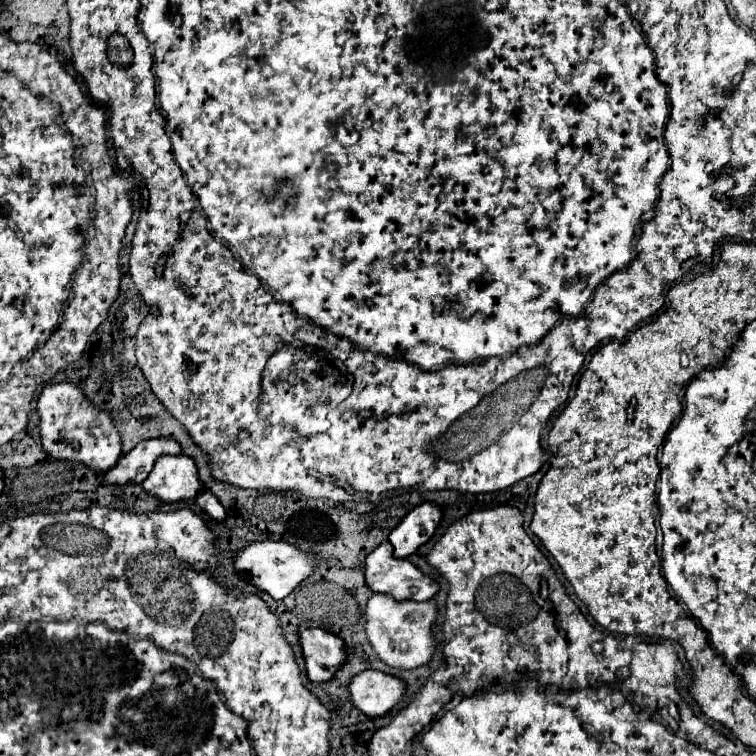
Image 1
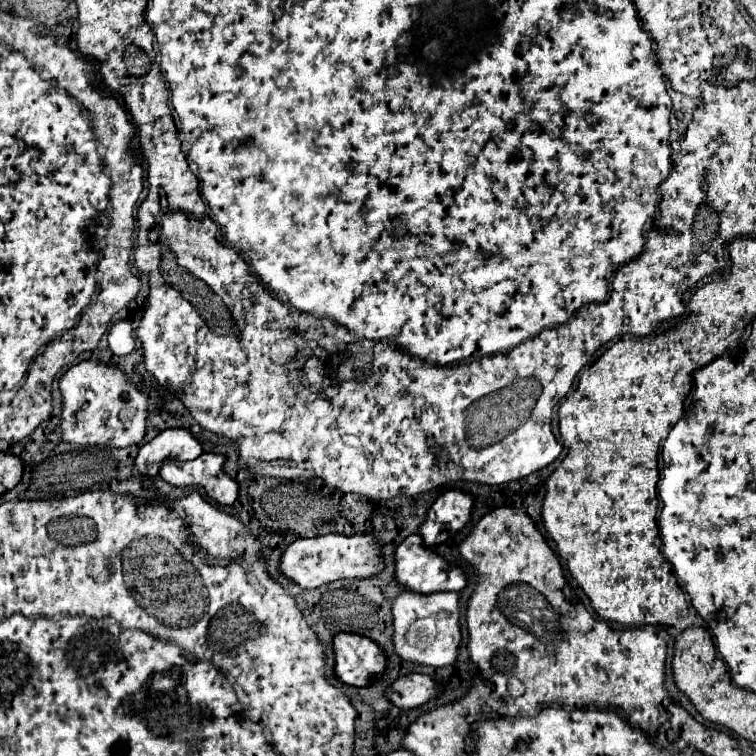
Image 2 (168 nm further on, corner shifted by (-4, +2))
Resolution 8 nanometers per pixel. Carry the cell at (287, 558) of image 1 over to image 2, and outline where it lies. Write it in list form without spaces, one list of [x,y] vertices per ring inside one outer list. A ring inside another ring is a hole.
[[[320,535],[314,539],[296,539],[280,555],[280,573],[302,589],[314,589],[336,579],[366,579],[382,571],[380,547],[372,535]]]

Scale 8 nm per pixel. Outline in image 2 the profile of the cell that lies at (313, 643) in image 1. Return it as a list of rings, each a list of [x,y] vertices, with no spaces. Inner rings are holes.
[[[354,633],[334,635],[334,673],[338,681],[346,685],[364,687],[370,683],[370,677],[380,675],[386,665],[386,655],[382,649],[368,637]]]

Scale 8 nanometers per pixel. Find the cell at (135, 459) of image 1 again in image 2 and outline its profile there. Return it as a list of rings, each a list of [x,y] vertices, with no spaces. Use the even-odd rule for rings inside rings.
[[[164,429],[152,441],[140,447],[134,459],[134,467],[146,477],[156,477],[162,459],[176,457],[182,461],[190,461],[200,457],[200,453],[202,453],[202,445],[188,431]]]

